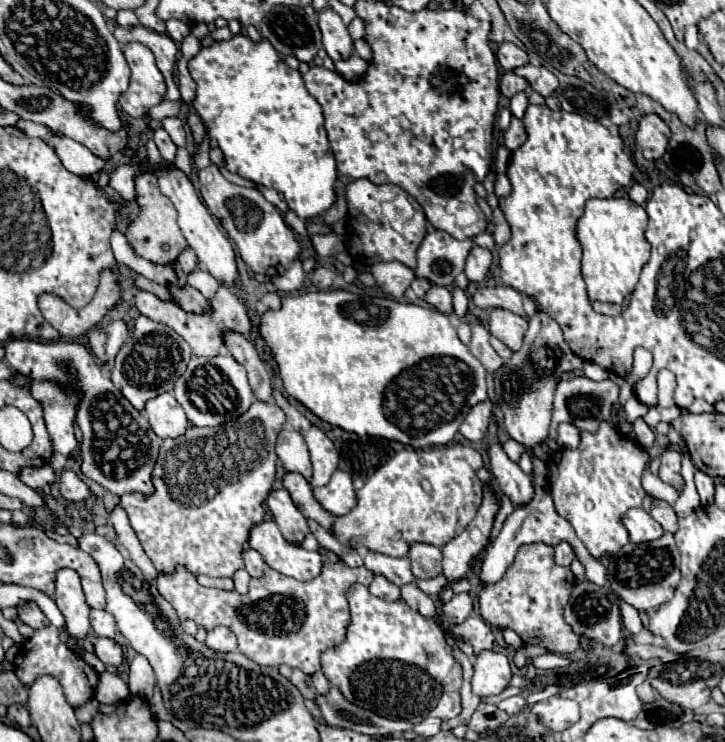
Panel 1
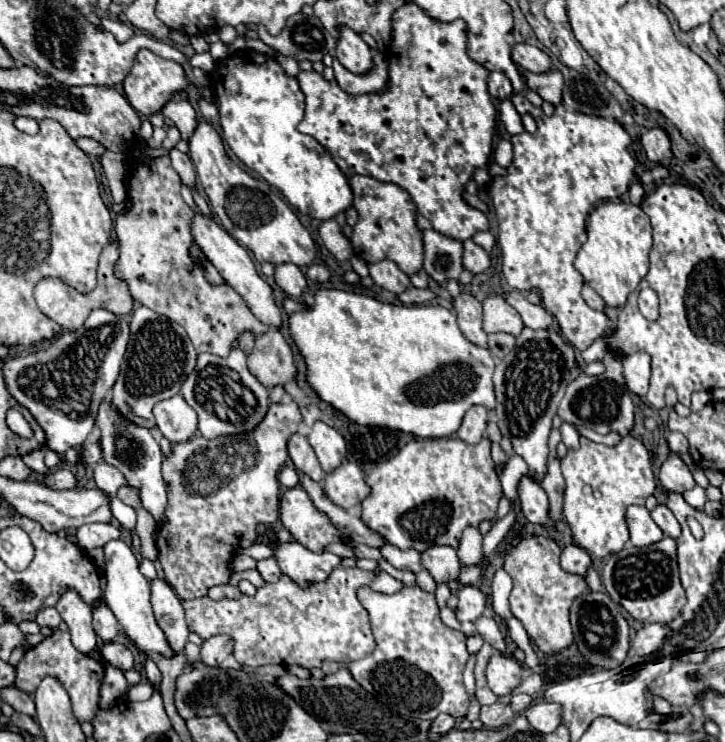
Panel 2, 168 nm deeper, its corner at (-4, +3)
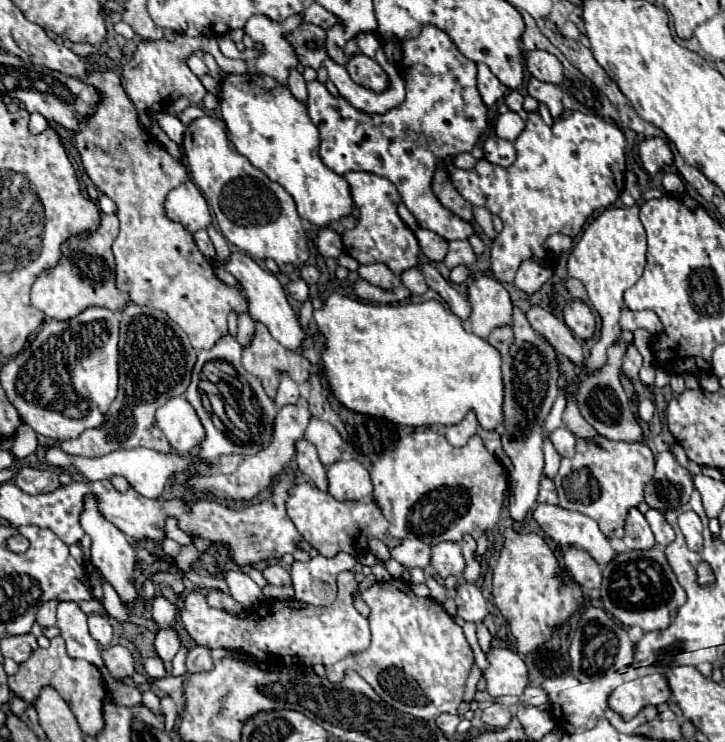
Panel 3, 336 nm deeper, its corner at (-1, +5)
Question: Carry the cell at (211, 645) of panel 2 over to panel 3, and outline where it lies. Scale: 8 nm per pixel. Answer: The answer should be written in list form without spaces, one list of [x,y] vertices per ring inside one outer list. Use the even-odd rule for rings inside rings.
[[[194,646],[188,650],[188,656],[186,656],[186,672],[188,674],[208,672],[212,666],[214,666],[212,658],[204,646]]]

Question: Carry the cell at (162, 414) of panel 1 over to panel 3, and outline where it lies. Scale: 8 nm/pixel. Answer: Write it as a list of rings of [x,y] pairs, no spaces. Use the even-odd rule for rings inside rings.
[[[182,396],[170,398],[158,408],[156,424],[176,452],[190,452],[204,440],[204,426],[200,424],[198,414]]]

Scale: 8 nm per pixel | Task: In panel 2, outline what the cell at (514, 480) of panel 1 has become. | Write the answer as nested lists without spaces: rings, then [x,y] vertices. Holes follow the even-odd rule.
[[[523,476],[517,484],[517,494],[519,494],[519,504],[525,514],[525,518],[533,524],[547,524],[551,526],[551,520],[547,516],[549,502],[545,490],[531,478]]]

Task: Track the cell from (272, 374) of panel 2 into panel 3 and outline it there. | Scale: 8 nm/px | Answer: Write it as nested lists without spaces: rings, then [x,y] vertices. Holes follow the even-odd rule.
[[[256,322],[256,332],[252,342],[244,346],[242,364],[250,374],[260,378],[270,400],[274,400],[276,396],[280,370],[286,370],[296,384],[304,384],[310,376],[310,362],[304,356],[294,354],[284,346],[278,346],[278,342],[260,322]]]

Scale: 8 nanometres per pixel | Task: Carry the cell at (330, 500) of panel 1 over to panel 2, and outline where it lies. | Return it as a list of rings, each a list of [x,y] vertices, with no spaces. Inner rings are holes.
[[[341,464],[335,472],[325,476],[323,490],[329,500],[345,510],[359,504],[363,498],[369,496],[369,486],[365,484],[363,470],[357,464]]]

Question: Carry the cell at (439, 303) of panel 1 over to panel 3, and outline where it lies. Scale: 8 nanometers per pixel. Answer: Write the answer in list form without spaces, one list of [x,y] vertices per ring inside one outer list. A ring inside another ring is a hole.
[[[358,280],[354,286],[354,294],[362,300],[370,300],[376,304],[394,304],[394,302],[402,302],[410,296],[410,292],[406,290],[406,286],[398,286],[392,290],[382,290],[378,286],[372,286],[366,280]]]

